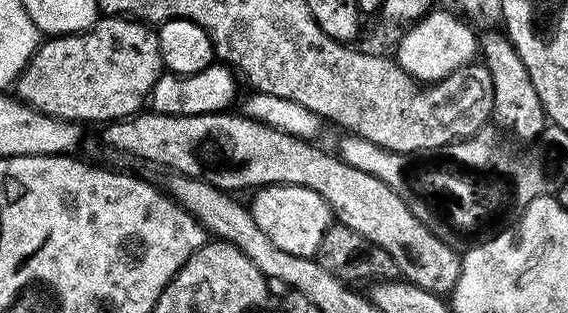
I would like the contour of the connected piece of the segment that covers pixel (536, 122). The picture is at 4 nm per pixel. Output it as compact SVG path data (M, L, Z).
M486 30L486 33L481 33L480 60L486 65L488 74L492 74L493 123L503 133L511 132L518 140L537 141L548 127L548 117L540 102L540 94L536 94L536 86L532 86L532 78L528 78L528 69L505 31Z

